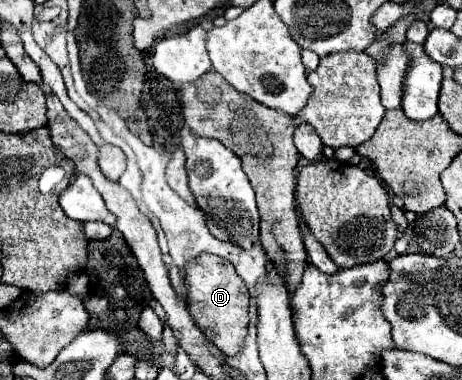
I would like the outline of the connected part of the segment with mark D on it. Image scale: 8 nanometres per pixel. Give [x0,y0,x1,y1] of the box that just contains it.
[185,253,249,355]

